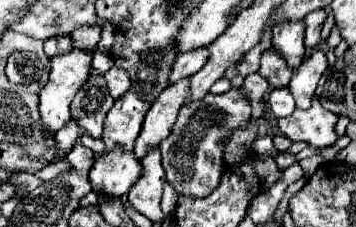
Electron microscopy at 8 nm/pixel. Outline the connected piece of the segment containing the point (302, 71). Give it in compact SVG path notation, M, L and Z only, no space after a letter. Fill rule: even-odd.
M315 51L307 59L303 59L303 63L293 71L293 77L289 81L289 89L291 89L299 109L309 109L311 99L315 95L317 81L321 79L321 75L327 67L329 67L327 65L327 53Z

